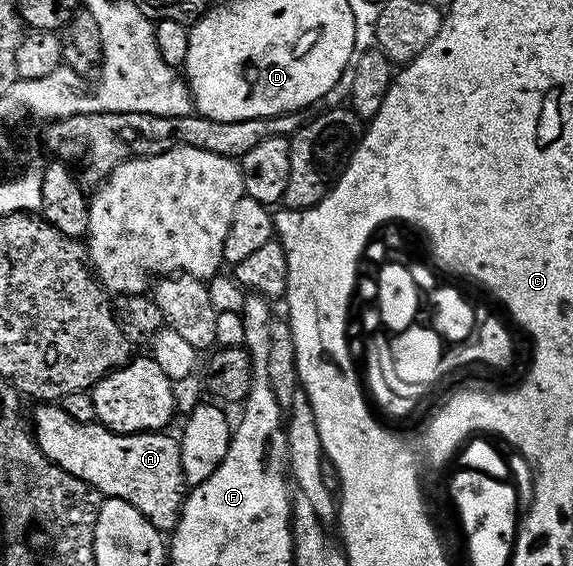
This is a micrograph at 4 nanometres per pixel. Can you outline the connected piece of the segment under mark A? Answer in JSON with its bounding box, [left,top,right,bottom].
[33,404,189,532]

